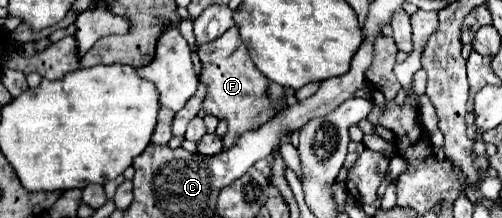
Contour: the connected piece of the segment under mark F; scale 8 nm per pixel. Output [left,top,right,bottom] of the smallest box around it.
[198,26,274,150]

